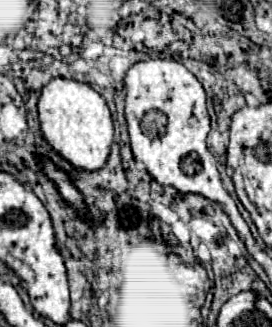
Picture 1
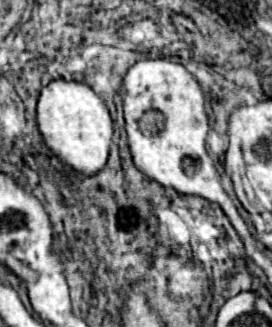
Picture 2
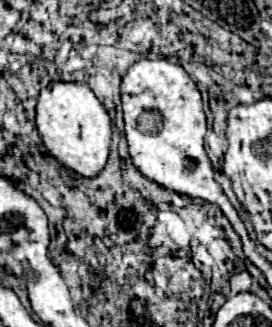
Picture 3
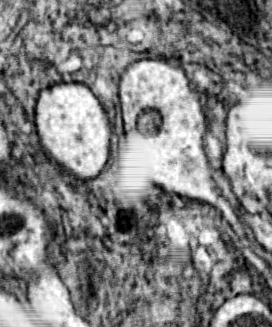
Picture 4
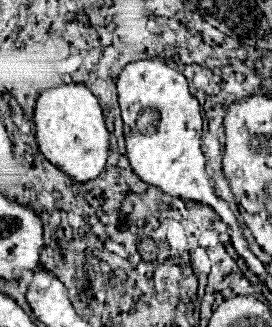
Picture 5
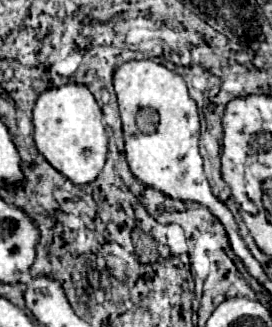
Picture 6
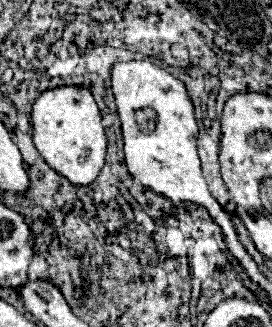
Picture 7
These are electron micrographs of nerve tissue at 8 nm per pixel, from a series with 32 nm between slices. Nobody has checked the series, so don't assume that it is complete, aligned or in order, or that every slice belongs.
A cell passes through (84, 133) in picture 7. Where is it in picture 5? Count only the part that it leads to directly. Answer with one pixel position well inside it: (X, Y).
(70, 127)

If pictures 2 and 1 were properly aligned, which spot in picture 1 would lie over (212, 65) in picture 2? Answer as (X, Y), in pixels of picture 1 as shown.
(212, 65)

